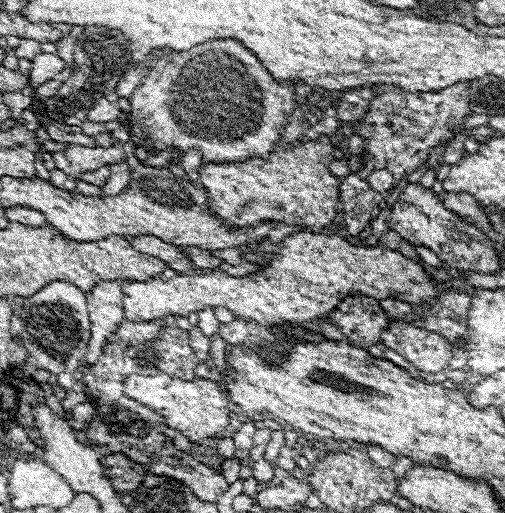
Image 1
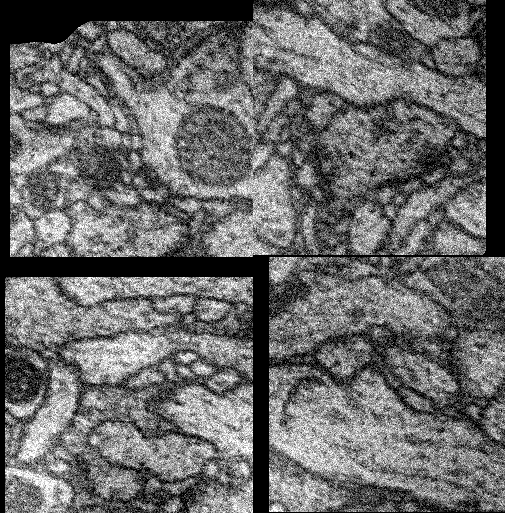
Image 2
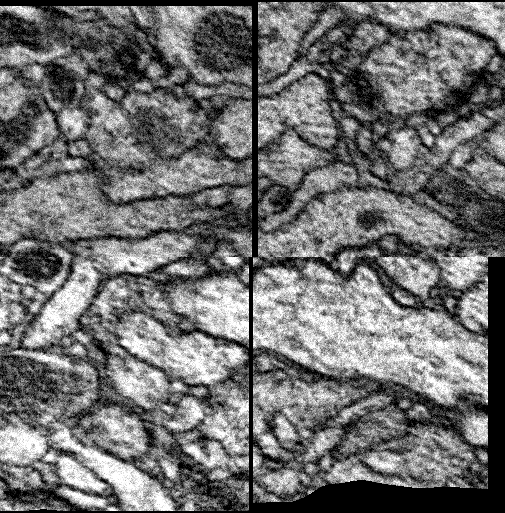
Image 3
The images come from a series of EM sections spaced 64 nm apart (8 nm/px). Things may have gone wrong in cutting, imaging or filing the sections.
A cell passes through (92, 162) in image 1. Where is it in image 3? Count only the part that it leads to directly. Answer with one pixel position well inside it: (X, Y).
(73, 122)

